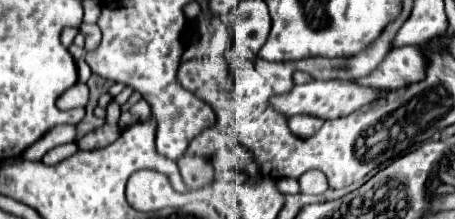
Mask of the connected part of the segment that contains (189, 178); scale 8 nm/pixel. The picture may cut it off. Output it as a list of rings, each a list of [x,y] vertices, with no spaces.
[[[198,156],[180,158],[178,168],[180,168],[182,180],[190,190],[204,188],[214,180],[214,166],[208,158],[198,158]]]

